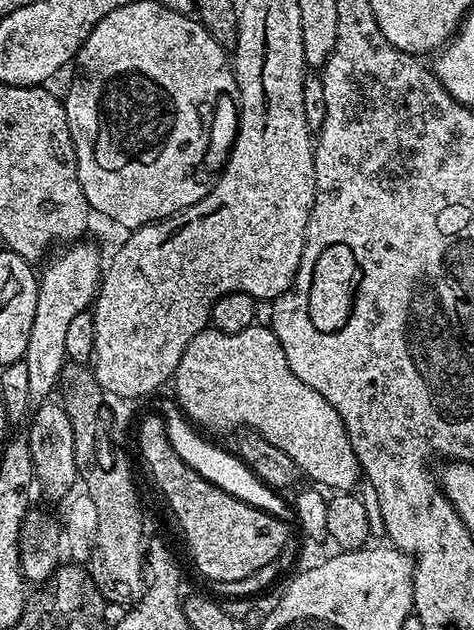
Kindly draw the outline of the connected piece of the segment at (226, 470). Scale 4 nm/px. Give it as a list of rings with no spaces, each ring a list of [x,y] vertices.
[[[167,398],[162,402],[159,410],[165,420],[165,434],[171,441],[172,448],[189,467],[199,472],[201,478],[215,484],[228,495],[235,496],[236,499],[243,500],[249,506],[257,507],[285,523],[290,523],[294,519],[294,507],[290,503],[287,504],[286,500],[283,499],[285,497],[259,480],[236,453],[227,452],[203,438],[205,436],[181,413],[181,409],[174,399]]]

